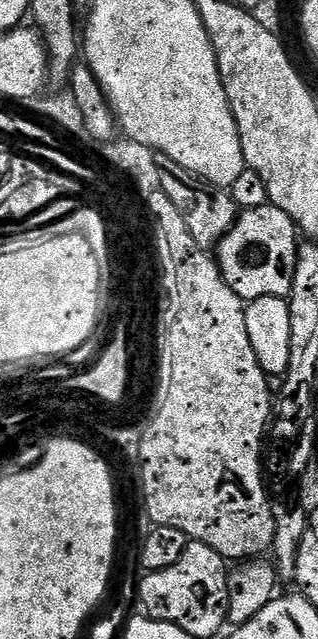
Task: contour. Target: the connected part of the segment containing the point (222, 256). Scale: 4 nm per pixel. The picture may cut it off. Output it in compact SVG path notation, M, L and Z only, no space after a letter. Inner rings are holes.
M270 202L259 208L248 208L238 213L235 225L217 245L219 273L233 294L237 294L244 302L270 296L287 298L293 286L300 245L295 224L285 210Z

